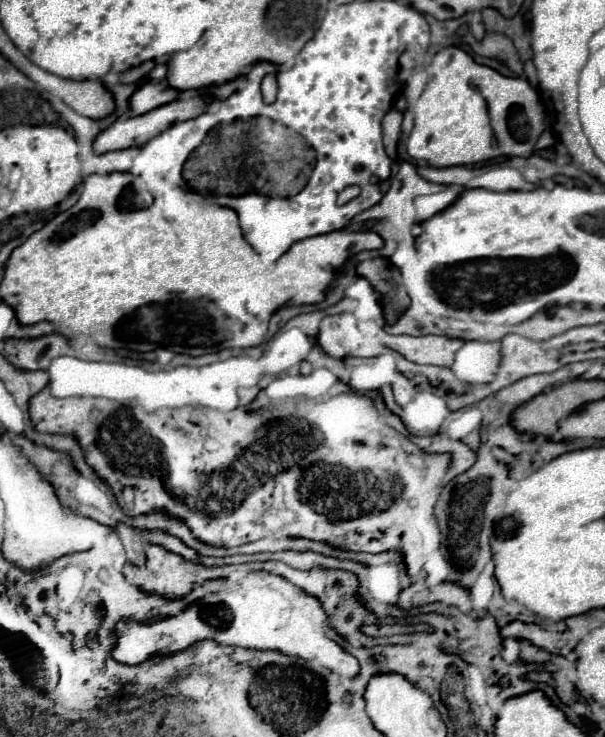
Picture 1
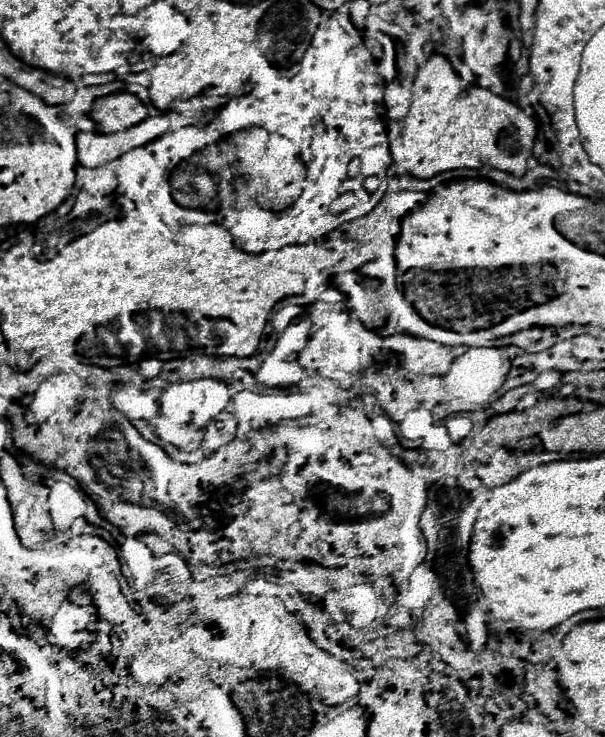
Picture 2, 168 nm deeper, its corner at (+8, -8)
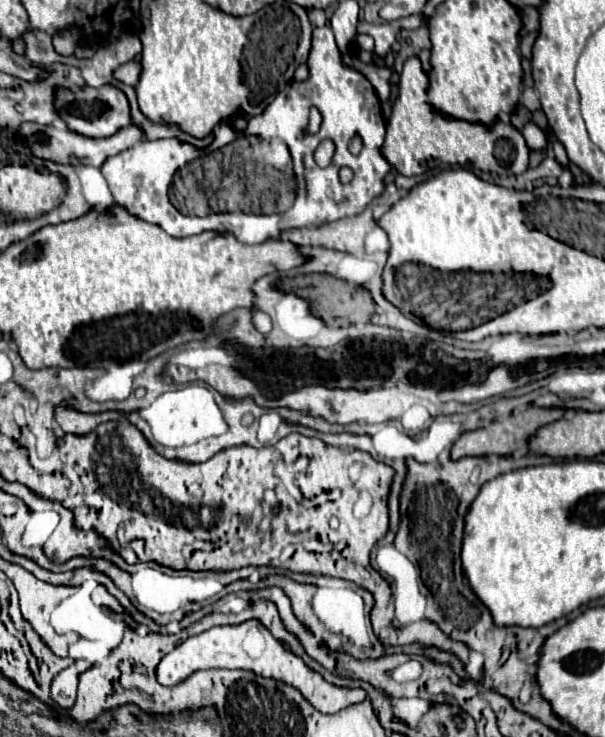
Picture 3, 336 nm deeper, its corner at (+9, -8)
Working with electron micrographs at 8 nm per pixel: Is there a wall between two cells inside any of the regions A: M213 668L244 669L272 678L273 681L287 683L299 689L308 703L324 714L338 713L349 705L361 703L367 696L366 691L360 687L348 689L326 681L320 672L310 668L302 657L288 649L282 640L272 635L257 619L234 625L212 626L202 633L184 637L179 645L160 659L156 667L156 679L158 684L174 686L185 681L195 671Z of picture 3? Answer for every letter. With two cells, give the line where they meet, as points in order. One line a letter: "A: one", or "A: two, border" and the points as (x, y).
A: one

